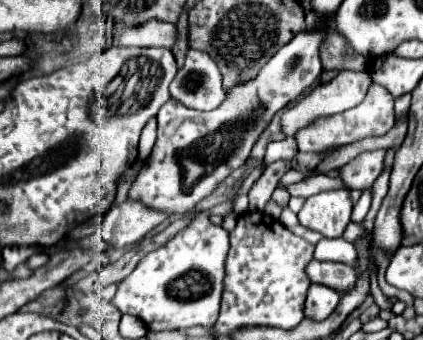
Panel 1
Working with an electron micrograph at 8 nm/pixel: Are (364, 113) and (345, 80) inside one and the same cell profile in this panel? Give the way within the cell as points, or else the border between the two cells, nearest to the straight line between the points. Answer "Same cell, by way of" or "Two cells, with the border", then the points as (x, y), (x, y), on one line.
Two cells, with the border (295, 136), (300, 129), (313, 125), (322, 117), (331, 117), (359, 105), (365, 99), (366, 93), (373, 82)

